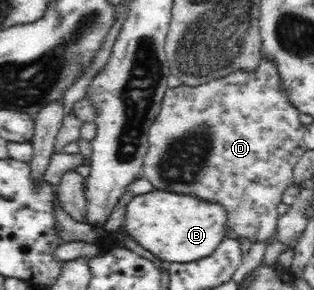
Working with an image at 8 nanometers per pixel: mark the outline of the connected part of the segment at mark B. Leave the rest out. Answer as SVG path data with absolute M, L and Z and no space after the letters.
M153 189L151 192L141 195L134 195L127 204L125 214L125 230L127 234L138 242L145 250L159 256L165 262L187 263L206 258L213 255L213 252L220 246L221 242L228 236L227 226L228 214L225 207L217 202L197 202L197 198L185 198L181 194L171 192L159 192Z

